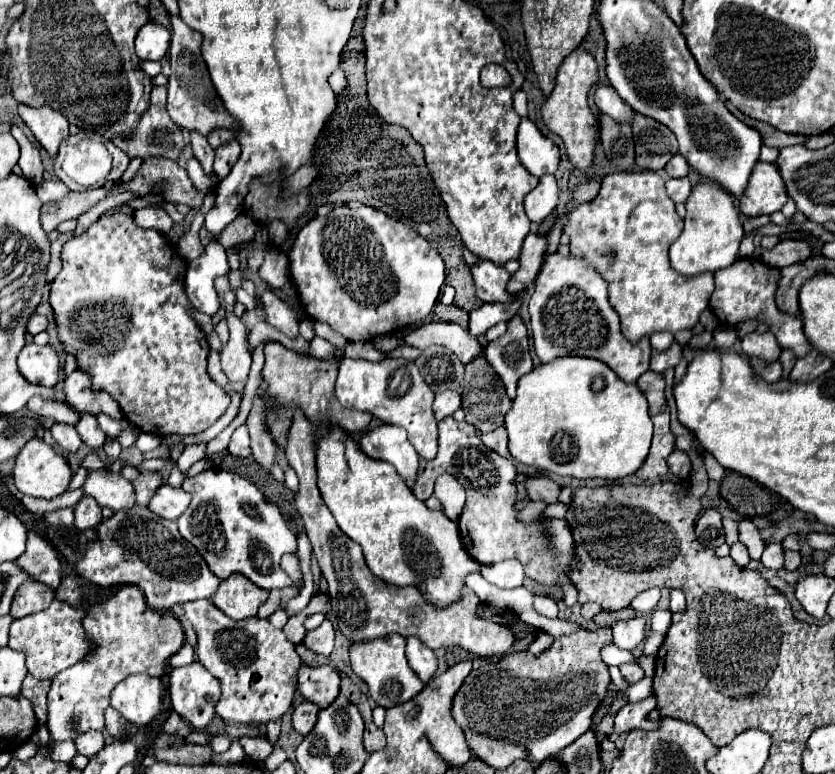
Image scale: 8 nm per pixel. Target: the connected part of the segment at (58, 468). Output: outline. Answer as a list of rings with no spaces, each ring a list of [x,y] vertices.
[[[32,437],[16,457],[12,477],[20,493],[54,499],[66,491],[72,479],[72,469],[48,443],[44,443],[44,439]]]

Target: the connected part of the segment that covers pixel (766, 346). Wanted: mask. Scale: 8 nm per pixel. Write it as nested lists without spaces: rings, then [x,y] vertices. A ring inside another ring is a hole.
[[[772,331],[748,333],[748,335],[742,337],[740,347],[742,347],[744,355],[748,355],[748,357],[756,355],[756,357],[762,357],[766,361],[776,361],[780,357],[780,353],[782,353],[782,347],[778,345]]]

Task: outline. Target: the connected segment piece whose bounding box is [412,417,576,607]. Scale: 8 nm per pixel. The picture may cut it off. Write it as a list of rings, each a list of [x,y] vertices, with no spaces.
[[[446,417],[438,423],[440,429],[440,449],[438,455],[434,459],[430,459],[424,467],[424,471],[416,477],[412,493],[420,499],[426,501],[434,493],[434,481],[440,473],[452,473],[466,489],[466,505],[464,511],[458,519],[458,529],[464,541],[464,549],[482,565],[490,565],[490,563],[498,563],[504,559],[518,559],[524,567],[525,574],[532,577],[534,581],[538,581],[540,585],[554,585],[560,583],[564,587],[564,603],[568,607],[572,607],[576,603],[576,591],[570,585],[566,573],[568,569],[574,565],[574,549],[572,549],[572,533],[568,529],[568,523],[564,519],[556,519],[556,521],[548,521],[548,523],[540,523],[540,521],[532,521],[528,525],[520,523],[516,519],[516,485],[512,483],[516,477],[516,467],[512,465],[510,459],[500,457],[496,451],[488,449],[480,439],[478,439],[478,431],[472,429],[472,425],[468,425],[466,421],[454,421],[454,417]]]

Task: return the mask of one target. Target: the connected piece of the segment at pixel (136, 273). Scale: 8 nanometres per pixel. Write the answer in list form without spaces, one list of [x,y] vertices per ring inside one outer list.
[[[112,211],[108,215],[102,215],[98,221],[94,221],[82,235],[74,235],[72,239],[68,239],[64,249],[62,249],[60,259],[62,259],[62,271],[56,275],[56,279],[52,281],[52,287],[50,287],[50,305],[52,305],[54,317],[56,317],[58,341],[62,343],[66,353],[76,357],[78,367],[90,375],[92,391],[94,393],[106,391],[120,405],[120,409],[124,413],[124,419],[130,421],[132,425],[136,425],[144,433],[166,437],[166,435],[198,435],[204,429],[208,429],[228,409],[230,399],[226,397],[222,387],[218,387],[210,379],[210,375],[206,371],[206,359],[208,359],[210,347],[208,347],[204,331],[200,329],[196,319],[190,315],[192,303],[188,301],[186,291],[184,291],[186,259],[178,253],[178,249],[172,247],[172,243],[164,237],[164,233],[160,233],[156,229],[142,229],[142,227],[138,227],[134,223],[132,213]]]

